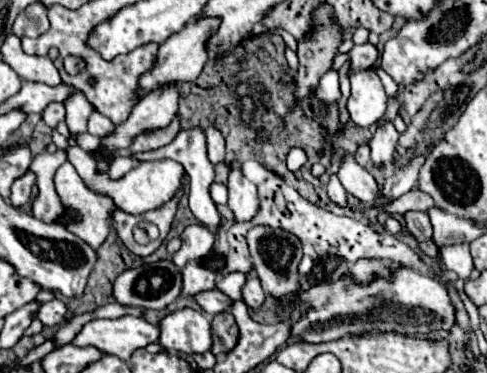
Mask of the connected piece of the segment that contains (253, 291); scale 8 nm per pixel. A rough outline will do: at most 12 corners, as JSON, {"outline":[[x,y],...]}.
{"outline":[[255,272],[247,274],[243,300],[249,308],[259,308],[265,300]]}

